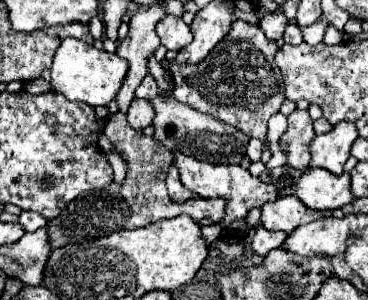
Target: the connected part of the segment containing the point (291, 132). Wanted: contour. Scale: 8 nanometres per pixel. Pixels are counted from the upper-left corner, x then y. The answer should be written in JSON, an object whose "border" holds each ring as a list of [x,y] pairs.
{"border":[[[294,110],[288,116],[288,130],[280,140],[288,148],[288,166],[306,170],[310,166],[310,142],[314,140],[316,132],[312,128],[312,118],[308,110]]]}

